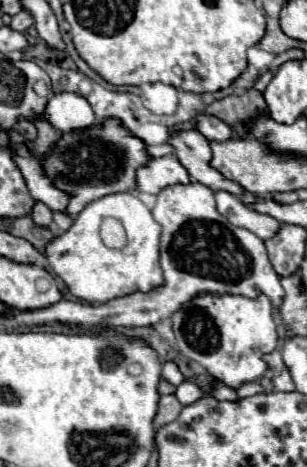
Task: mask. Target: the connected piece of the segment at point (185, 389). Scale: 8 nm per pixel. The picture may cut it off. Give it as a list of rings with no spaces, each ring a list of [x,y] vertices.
[[[182,381],[178,387],[176,387],[176,393],[178,401],[182,405],[188,405],[188,403],[194,403],[196,399],[200,399],[200,395],[204,395],[204,391],[200,391],[200,387],[196,387],[192,381]]]

